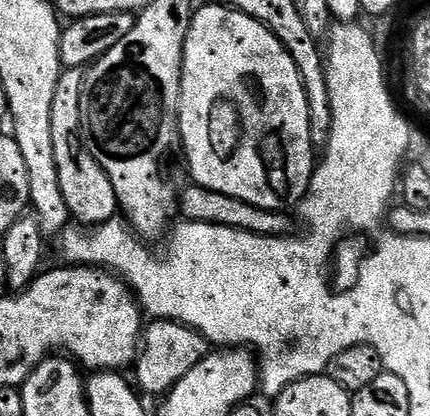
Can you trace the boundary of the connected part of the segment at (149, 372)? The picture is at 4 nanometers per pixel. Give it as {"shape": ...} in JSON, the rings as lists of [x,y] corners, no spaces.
{"shape":[[[152,319],[141,333],[141,347],[133,365],[134,383],[140,393],[148,392],[151,396],[162,397],[171,391],[174,384],[181,382],[181,378],[185,378],[185,374],[189,374],[197,362],[205,359],[208,351],[206,338],[195,329],[178,324],[175,320]]]}

